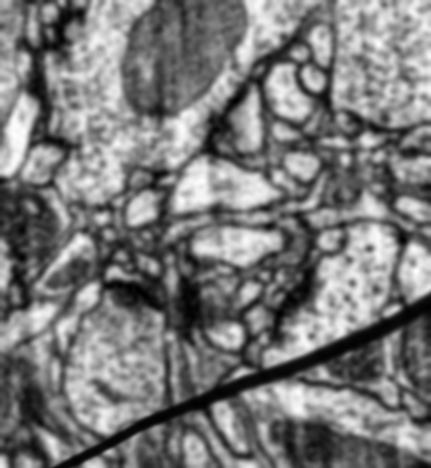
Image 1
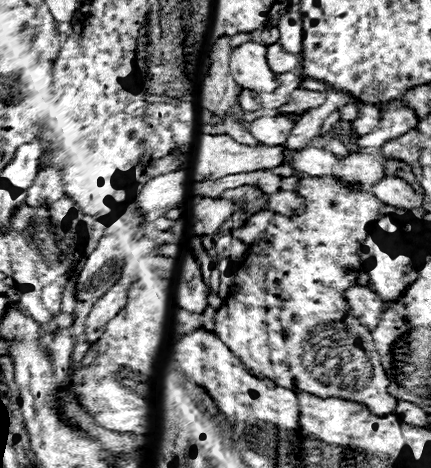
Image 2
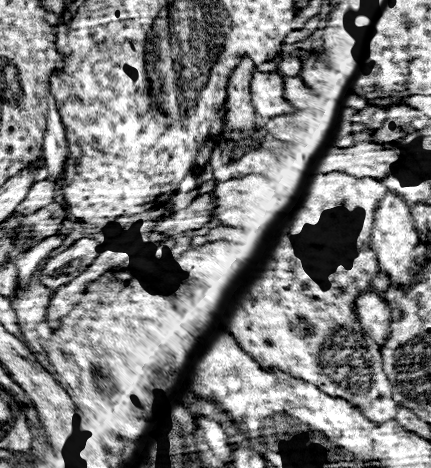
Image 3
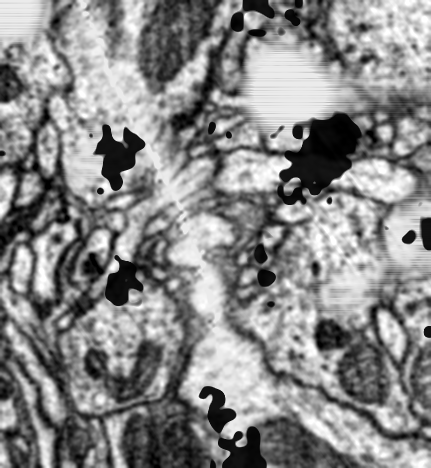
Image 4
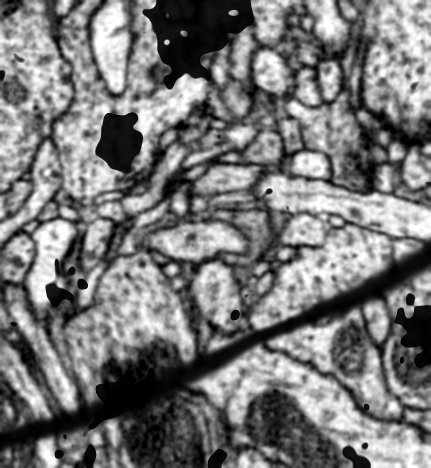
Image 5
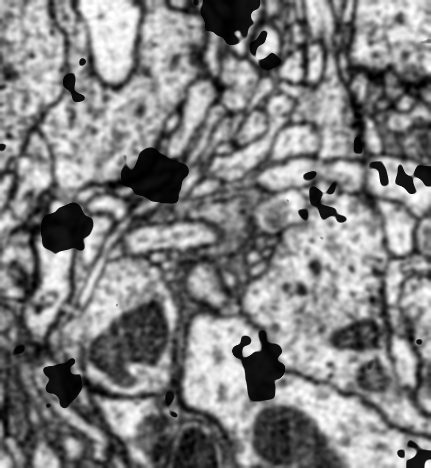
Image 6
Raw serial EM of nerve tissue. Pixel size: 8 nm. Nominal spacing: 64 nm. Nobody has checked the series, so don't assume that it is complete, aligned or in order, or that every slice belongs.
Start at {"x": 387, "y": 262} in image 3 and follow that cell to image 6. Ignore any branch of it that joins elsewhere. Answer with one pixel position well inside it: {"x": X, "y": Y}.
{"x": 399, "y": 226}

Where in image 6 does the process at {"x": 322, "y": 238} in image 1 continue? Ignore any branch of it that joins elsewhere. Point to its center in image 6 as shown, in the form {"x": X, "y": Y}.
{"x": 290, "y": 208}

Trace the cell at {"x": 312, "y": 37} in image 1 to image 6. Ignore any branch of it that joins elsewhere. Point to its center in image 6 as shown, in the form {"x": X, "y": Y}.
{"x": 315, "y": 55}

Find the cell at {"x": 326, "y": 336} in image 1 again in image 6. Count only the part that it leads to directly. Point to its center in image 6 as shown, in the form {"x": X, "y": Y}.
{"x": 324, "y": 312}

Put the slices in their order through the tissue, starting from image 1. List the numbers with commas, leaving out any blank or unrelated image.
1, 2, 3, 4, 5, 6

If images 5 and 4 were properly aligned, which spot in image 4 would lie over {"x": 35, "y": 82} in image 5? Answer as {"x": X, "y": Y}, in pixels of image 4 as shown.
{"x": 32, "y": 75}

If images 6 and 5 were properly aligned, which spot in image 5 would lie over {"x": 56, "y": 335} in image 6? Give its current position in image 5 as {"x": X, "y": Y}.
{"x": 61, "y": 332}

